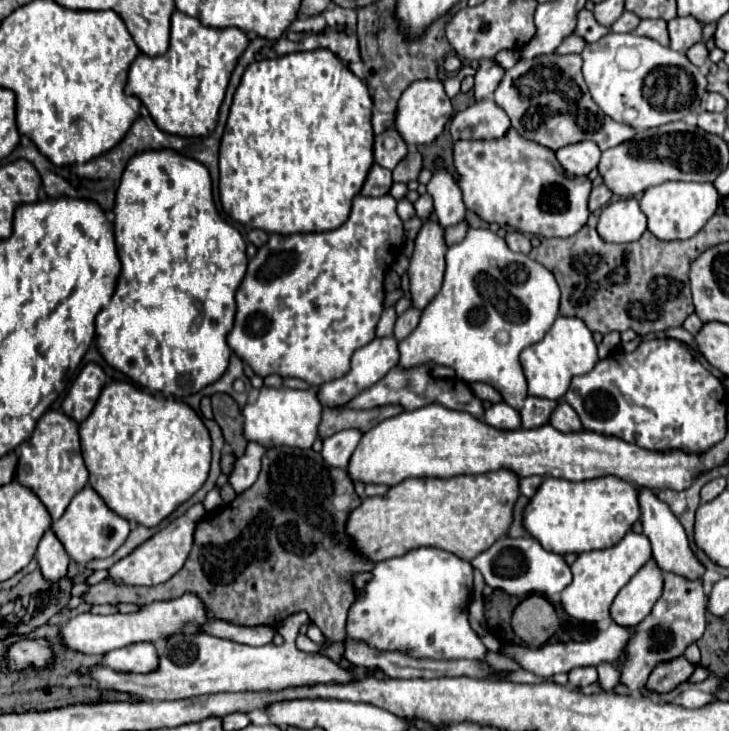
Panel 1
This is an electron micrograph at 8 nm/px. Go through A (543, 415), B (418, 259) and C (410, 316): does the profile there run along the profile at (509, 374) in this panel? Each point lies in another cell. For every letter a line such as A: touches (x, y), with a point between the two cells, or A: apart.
A: touches (523, 402)
B: touches (442, 278)
C: touches (414, 328)

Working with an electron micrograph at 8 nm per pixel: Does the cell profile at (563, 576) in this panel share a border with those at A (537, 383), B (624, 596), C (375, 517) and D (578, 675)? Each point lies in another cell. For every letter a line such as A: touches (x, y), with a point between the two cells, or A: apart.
A: apart
B: apart
C: touches (487, 548)
D: apart

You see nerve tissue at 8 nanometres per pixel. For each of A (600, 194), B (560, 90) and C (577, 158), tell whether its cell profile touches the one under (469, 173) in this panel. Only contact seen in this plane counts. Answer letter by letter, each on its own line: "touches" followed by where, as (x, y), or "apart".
A: touches (588, 199)
B: touches (532, 140)
C: touches (565, 170)

